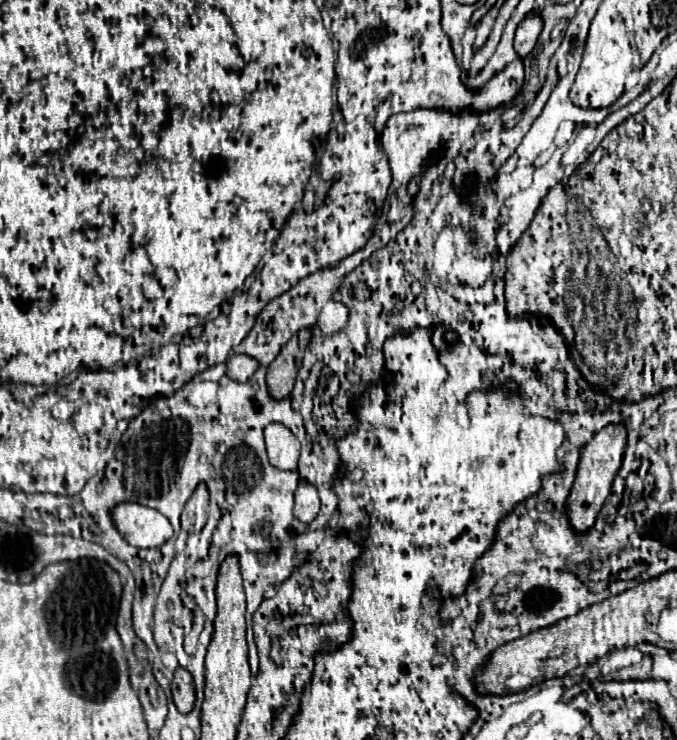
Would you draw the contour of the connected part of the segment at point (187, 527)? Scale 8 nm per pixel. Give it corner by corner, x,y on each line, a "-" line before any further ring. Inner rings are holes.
200,483
184,505
184,511
180,517
182,529
188,533
198,533
206,523
206,511
208,511
208,489
204,483

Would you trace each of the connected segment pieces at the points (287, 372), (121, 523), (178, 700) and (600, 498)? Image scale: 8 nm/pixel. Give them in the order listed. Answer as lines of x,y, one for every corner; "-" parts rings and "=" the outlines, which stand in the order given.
300,329
280,351
280,355
266,367
266,383
268,391
276,399
284,399
292,393
294,381
298,375
296,357
304,357
304,351
310,343
312,329
=
122,503
112,510
120,535
134,547
160,547
172,537
170,521
156,509
140,503
=
176,667
170,687
172,687
172,697
174,697
174,703
176,703
176,709
182,711
182,713
192,711
194,699
196,699
194,681
192,681
192,675
184,667
=
606,425
582,449
576,481
574,481
574,487
570,493
570,519
578,531
586,531
592,527
598,511
602,509
606,497
610,495
612,481
618,475
620,465
622,465
622,457
624,457
624,449
626,449
626,435
628,433
626,433
624,425

